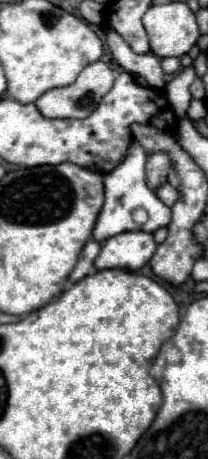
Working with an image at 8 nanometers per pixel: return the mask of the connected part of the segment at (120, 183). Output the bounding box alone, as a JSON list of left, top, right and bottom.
[93,139,171,241]

